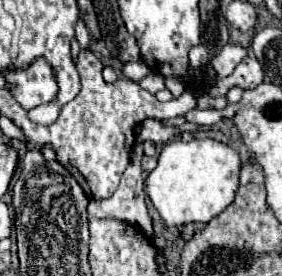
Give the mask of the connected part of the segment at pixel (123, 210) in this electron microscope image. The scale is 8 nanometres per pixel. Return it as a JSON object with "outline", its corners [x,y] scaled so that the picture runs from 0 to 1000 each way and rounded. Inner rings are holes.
{"outline":[[[486,511],[465,540],[457,598],[429,641],[429,670],[387,721],[323,721],[309,764],[323,786],[344,793],[429,793],[493,822],[521,859],[543,851],[535,786],[521,772],[514,736],[514,678],[500,641],[500,569],[507,569],[507,518]]]}

